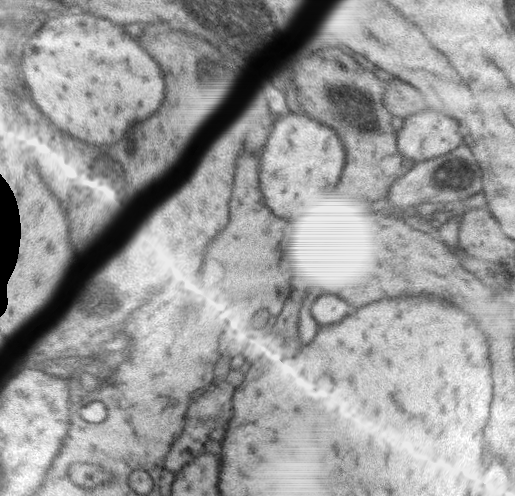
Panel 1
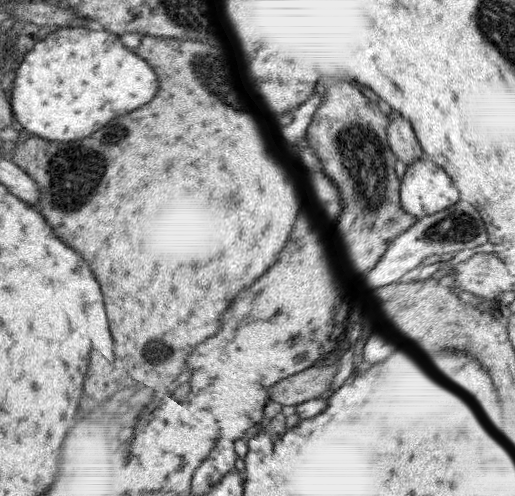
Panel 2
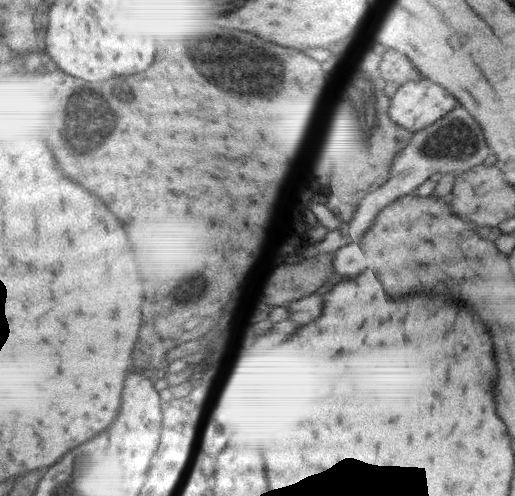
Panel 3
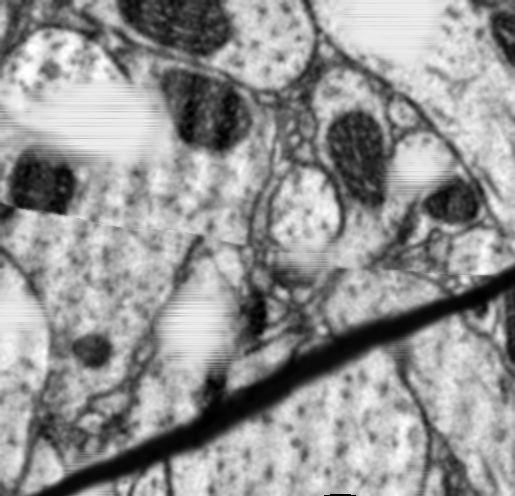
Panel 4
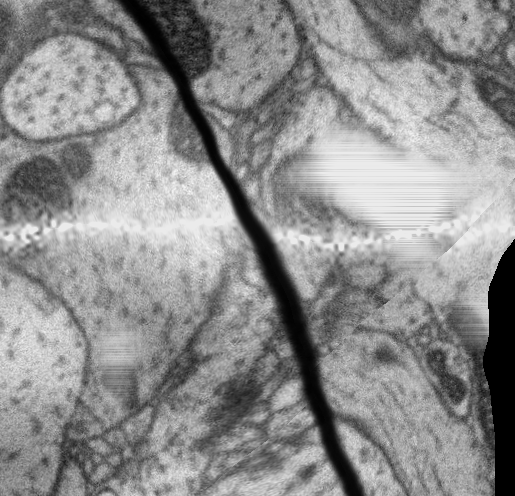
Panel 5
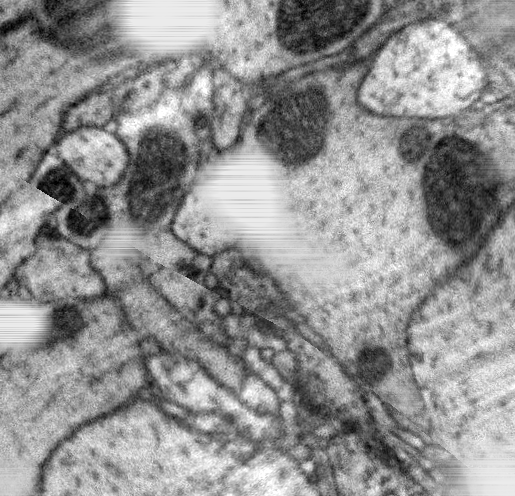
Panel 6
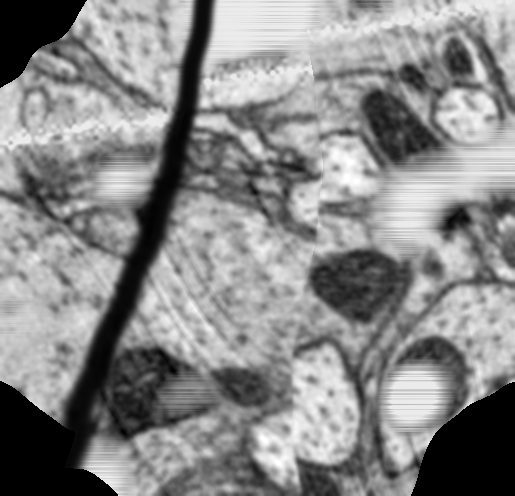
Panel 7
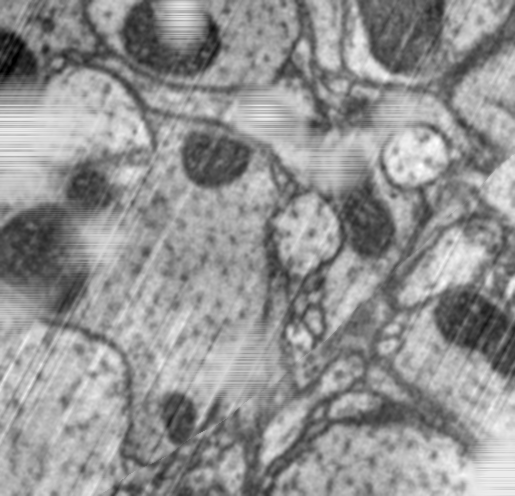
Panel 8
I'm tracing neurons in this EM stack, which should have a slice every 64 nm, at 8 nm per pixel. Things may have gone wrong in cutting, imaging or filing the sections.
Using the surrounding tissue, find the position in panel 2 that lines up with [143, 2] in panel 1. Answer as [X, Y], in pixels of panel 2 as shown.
[134, 12]

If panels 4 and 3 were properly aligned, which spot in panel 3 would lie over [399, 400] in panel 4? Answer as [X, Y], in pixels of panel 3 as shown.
[480, 414]

